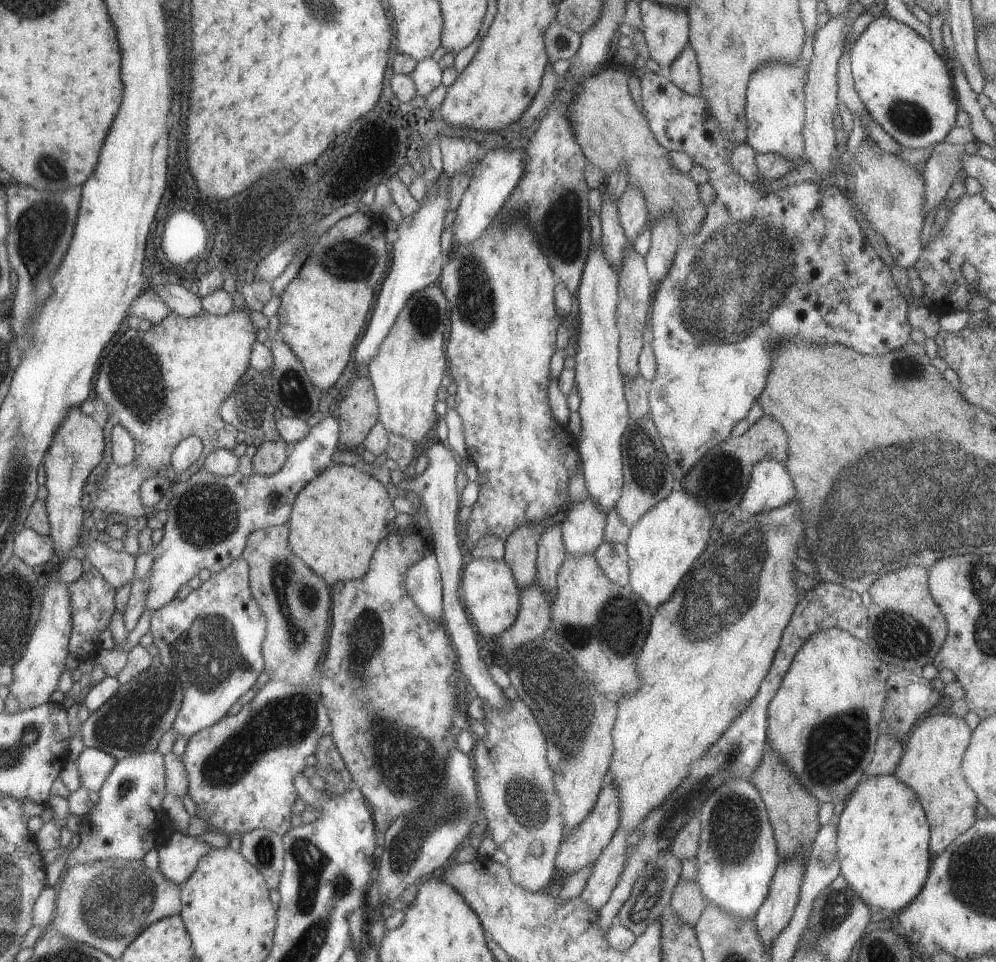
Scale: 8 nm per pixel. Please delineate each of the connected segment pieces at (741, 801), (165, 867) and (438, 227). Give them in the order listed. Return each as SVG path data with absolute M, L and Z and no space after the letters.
M735 778L713 790L701 804L701 839L697 855L697 880L708 903L717 904L737 919L754 919L767 899L769 886L780 862L774 829L760 791L748 779Z
M173 829L158 846L158 870L181 887L208 849L211 849L210 846L198 842L196 837L182 835Z
M441 172L436 188L432 194L425 197L421 202L420 208L411 216L404 217L400 225L397 226L398 239L392 244L392 266L386 279L382 282L380 288L380 293L377 294L376 306L374 312L372 312L372 318L370 318L370 323L368 328L363 333L362 340L359 340L358 344L355 346L354 356L355 356L355 370L357 371L357 363L369 364L369 360L376 356L378 352L379 344L386 338L388 332L391 331L392 324L396 320L400 310L404 308L406 301L415 294L416 291L421 291L425 286L431 285L434 282L438 282L443 266L446 263L446 256L442 254L442 248L440 247L440 234L444 230L444 218L446 218L446 213L449 210L449 194L451 189L451 176L446 172Z

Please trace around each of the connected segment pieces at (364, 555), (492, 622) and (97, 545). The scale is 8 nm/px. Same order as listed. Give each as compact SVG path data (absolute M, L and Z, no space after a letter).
M330 464L320 476L312 479L299 492L291 513L289 550L316 570L331 588L333 584L359 579L368 572L373 552L382 539L396 532L396 510L386 491L387 487L366 471L355 466Z
M503 558L472 559L463 570L461 579L461 594L467 614L479 634L498 637L515 623L521 603L521 588Z
M82 535L77 540L80 546L84 548L85 556L90 560L94 569L98 569L100 574L116 589L123 584L132 584L134 578L134 567L136 566L136 556L124 551L114 551L106 544L91 537L84 538Z

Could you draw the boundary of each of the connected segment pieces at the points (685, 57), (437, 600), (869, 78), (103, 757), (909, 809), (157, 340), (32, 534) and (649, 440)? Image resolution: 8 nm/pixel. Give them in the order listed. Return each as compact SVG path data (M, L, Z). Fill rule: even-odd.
M690 44L672 61L667 75L680 90L694 96L701 94L703 86L699 62Z
M435 551L407 570L405 583L417 607L430 620L443 620L443 582Z
M884 13L880 17L876 17L864 30L863 33L857 38L857 41L853 44L850 52L851 71L855 80L855 87L862 99L862 102L867 108L867 112L878 123L884 132L887 132L900 146L906 146L908 148L928 148L928 146L935 144L936 142L942 143L946 135L954 128L956 124L956 114L961 109L958 101L957 91L954 87L954 80L950 66L946 62L944 57L941 57L934 48L932 43L928 43L920 34L916 33L910 26L902 23L890 17L887 13Z
M86 747L77 762L81 786L92 792L99 792L118 761L107 752Z
M895 774L870 775L857 784L847 798L837 826L837 857L841 873L856 894L872 909L881 910L885 916L910 904L920 894L928 878L933 856L929 851L931 828L916 791L902 783Z
M234 308L231 313L228 313L224 316L216 316L211 315L209 312L203 311L198 317L181 317L176 313L170 313L160 324L153 325L150 327L148 331L140 330L126 330L120 338L118 338L118 342L110 348L110 352L108 352L108 356L104 358L104 362L102 362L102 366L100 366L100 370L98 372L98 380L96 380L96 384L94 384L94 390L96 390L96 396L104 402L106 409L109 412L108 420L103 428L103 435L105 441L107 442L106 448L104 449L104 458L102 462L91 472L91 475L88 477L88 484L94 484L96 488L94 488L94 492L88 492L88 494L83 494L82 496L82 506L85 510L93 511L95 508L98 510L102 510L104 516L112 514L112 513L122 513L132 518L152 518L156 513L160 510L165 510L164 505L156 505L155 507L148 508L141 499L141 486L147 479L156 476L163 476L166 480L170 481L183 481L189 479L191 474L194 474L195 468L188 468L188 470L178 473L176 469L172 466L172 453L174 449L184 440L186 437L196 435L203 442L203 451L200 454L200 458L196 462L196 467L201 468L205 464L206 457L219 448L227 448L233 450L233 448L237 445L236 443L236 435L237 428L228 424L220 414L220 407L222 403L229 397L229 394L234 390L235 384L240 380L240 377L245 373L245 370L250 368L249 360L251 355L252 343L256 340L256 332L258 331L254 326L252 326L252 322L250 322L250 318L246 312L241 312L242 310ZM116 426L123 426L129 433L130 436L134 439L135 442L135 455L134 460L130 464L127 465L117 465L114 462L113 454L112 454L112 441L111 434L112 429Z
M24 529L15 538L15 553L29 567L47 567L55 558L55 544L49 535L41 535L32 529Z
M630 417L628 424L622 443L624 484L615 507L620 518L631 528L649 508L664 500L672 491L682 488L682 484L670 472L669 460L654 421Z

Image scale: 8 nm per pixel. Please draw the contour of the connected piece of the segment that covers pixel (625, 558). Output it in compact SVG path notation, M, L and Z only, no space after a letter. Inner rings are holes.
M604 540L595 550L599 567L612 582L628 587L630 582L629 556L627 546L622 543L614 544Z

